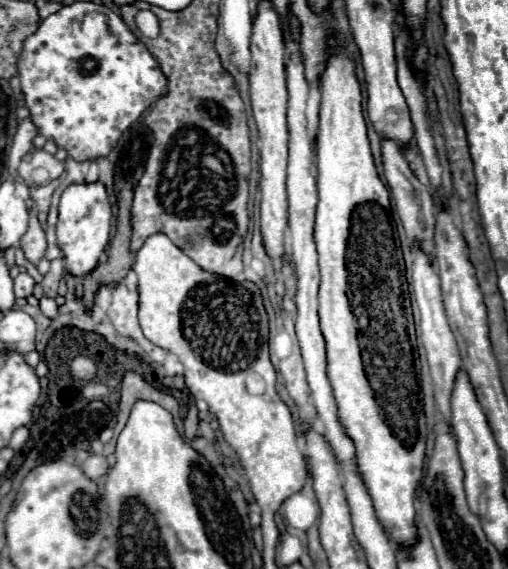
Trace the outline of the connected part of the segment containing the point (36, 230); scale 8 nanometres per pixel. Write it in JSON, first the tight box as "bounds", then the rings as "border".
{"bounds":[20,199,46,263],"border":[[[28,199],[26,201],[28,207],[30,207],[30,227],[28,231],[24,233],[22,241],[20,241],[20,247],[26,255],[26,259],[30,263],[38,263],[42,257],[44,257],[44,251],[46,251],[46,239],[44,239],[44,229],[40,227],[38,219],[36,219],[36,213],[32,209],[32,201]]]}

